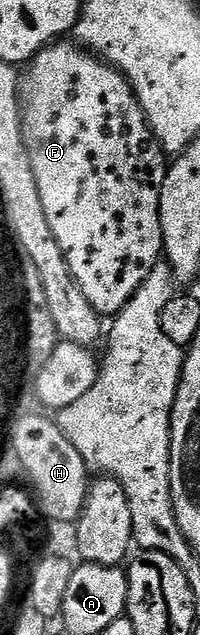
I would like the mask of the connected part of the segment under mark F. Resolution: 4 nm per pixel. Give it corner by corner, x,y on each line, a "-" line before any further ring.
58,41
44,47
41,52
28,64
27,70
23,75
23,86
19,91
21,100
21,132
25,135
25,148
29,151
29,160
31,161
31,169
35,173
36,184
39,185
40,200
43,201
43,211
47,213
47,225
51,225
51,233
55,237
55,241
59,241
59,249
63,249
63,257
67,261
67,265
71,269
71,273
75,277
75,281
79,285
79,289
83,289
83,297
87,297
87,301
91,301
91,305
97,310
98,315
102,317
112,317
118,315
123,309
123,305
127,305
127,301
131,301
131,297
135,293
135,289
139,289
139,285
143,285
143,281
147,281
151,269
155,269
158,263
162,262
163,252
165,250
165,242
163,241
163,229
161,228
161,190
163,189
163,181
165,180
165,172
167,170
167,156
162,151
161,146
157,144
157,138
153,136
153,131
149,128
149,121
145,118
143,109
139,105
137,95
133,92
133,86
125,80
124,75
117,70
116,67
110,67
108,63
102,61
98,56
82,49
76,42

